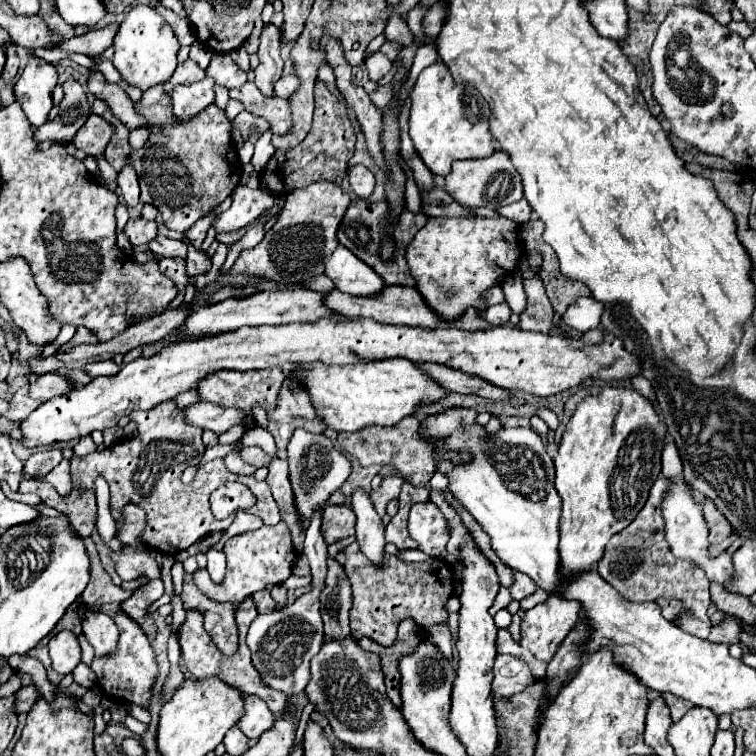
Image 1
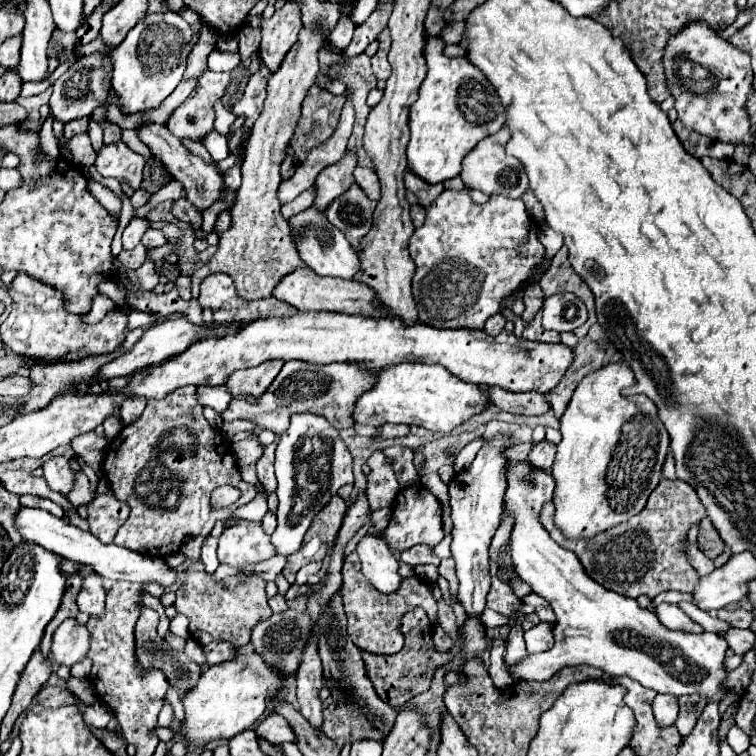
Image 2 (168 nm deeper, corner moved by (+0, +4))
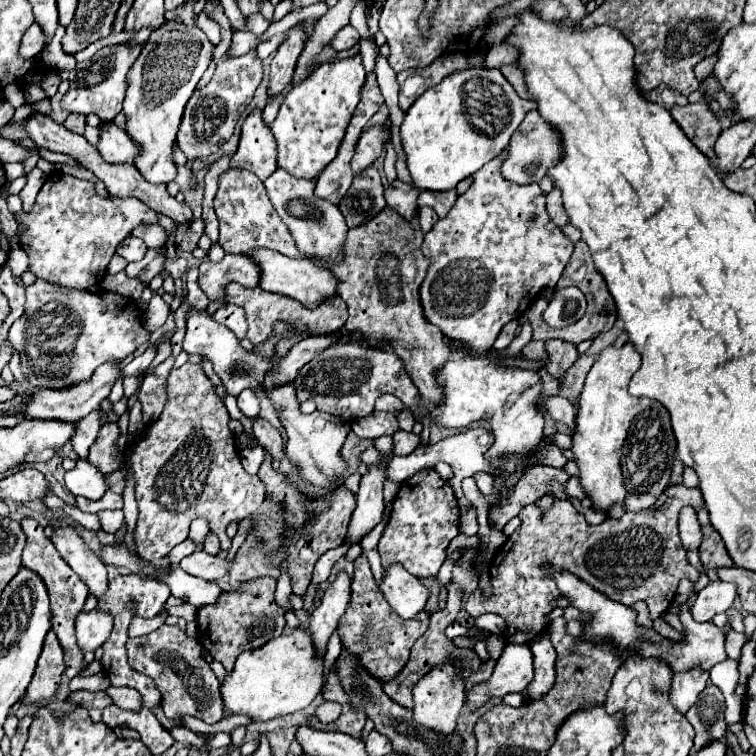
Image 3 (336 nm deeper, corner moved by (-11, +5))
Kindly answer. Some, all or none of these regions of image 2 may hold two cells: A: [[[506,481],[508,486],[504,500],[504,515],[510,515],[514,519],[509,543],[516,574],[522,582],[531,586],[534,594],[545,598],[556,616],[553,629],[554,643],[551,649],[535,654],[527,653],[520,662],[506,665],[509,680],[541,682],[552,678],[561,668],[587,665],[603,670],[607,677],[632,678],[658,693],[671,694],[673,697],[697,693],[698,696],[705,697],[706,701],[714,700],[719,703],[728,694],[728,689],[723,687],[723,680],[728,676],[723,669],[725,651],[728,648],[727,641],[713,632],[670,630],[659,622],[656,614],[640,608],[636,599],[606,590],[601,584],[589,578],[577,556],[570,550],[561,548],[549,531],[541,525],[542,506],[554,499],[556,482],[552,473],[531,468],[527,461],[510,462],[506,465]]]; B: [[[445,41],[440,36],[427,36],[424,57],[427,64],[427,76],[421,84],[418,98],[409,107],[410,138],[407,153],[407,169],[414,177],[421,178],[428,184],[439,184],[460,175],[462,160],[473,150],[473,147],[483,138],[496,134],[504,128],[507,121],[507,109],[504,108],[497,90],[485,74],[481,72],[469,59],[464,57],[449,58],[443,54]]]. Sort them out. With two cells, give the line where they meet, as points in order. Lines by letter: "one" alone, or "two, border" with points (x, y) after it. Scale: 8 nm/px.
A: one
B: one

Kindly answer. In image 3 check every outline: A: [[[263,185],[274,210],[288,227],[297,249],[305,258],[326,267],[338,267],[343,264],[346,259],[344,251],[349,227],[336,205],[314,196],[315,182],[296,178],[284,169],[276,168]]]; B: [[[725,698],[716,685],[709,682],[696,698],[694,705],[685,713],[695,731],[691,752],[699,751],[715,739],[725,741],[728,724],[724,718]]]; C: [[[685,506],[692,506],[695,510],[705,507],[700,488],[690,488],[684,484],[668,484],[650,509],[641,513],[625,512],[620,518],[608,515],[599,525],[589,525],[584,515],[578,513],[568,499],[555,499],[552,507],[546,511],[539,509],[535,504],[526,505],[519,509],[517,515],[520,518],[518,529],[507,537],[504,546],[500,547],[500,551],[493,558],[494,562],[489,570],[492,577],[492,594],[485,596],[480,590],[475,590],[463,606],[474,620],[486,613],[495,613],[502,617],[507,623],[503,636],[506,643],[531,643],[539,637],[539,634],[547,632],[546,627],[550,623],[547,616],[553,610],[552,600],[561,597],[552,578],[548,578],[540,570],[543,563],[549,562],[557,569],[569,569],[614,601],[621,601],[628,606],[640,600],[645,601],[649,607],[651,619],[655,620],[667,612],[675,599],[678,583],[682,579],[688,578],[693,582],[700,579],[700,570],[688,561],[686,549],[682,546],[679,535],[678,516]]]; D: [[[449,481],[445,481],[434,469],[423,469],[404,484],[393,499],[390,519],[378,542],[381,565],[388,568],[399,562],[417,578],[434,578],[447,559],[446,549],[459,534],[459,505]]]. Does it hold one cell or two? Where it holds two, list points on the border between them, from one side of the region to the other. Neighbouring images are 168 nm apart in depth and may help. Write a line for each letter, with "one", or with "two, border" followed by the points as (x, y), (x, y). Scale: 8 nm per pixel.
A: one
B: one
C: one
D: one

